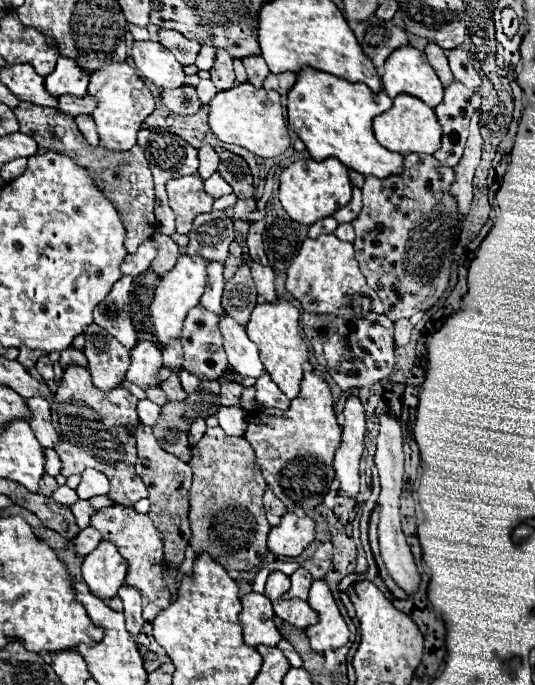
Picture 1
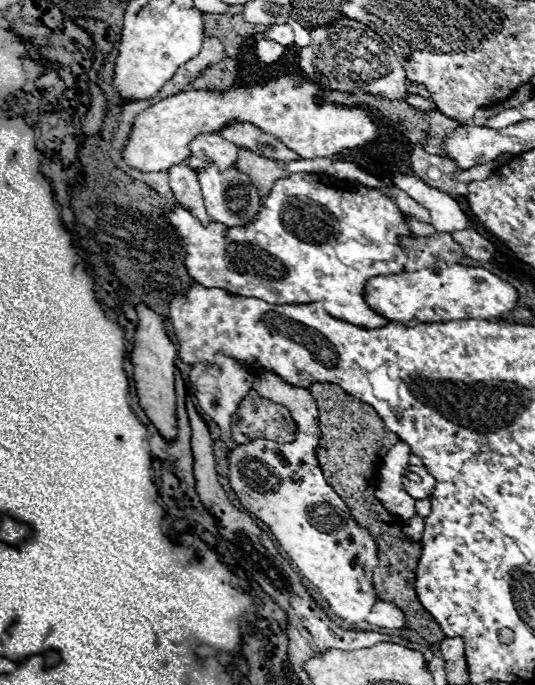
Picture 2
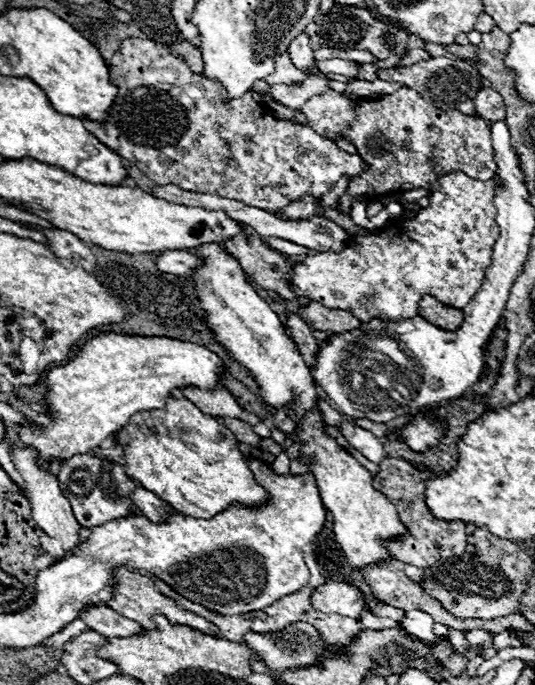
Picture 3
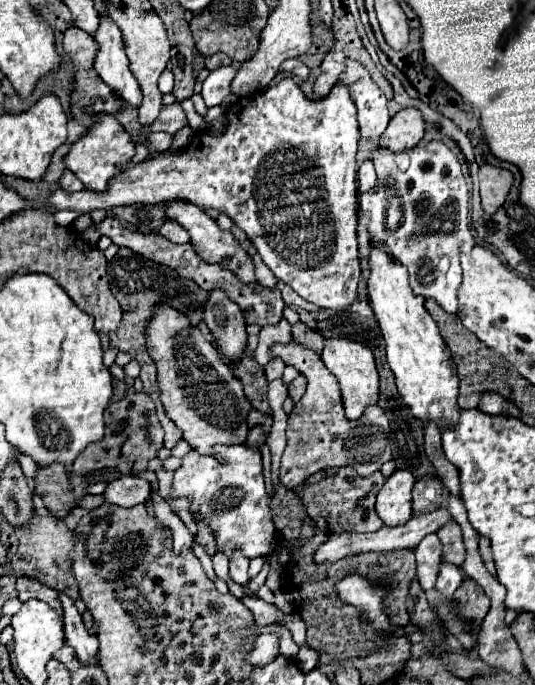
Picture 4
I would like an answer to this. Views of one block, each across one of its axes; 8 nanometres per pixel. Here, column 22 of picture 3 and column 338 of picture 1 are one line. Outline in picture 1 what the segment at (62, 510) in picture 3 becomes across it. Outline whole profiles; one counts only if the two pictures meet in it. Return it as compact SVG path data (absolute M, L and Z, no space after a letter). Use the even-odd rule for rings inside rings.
M350 396L344 406L344 430L342 444L334 456L336 478L340 480L340 490L348 498L356 498L358 494L358 478L360 478L360 456L364 450L364 408L356 396Z

